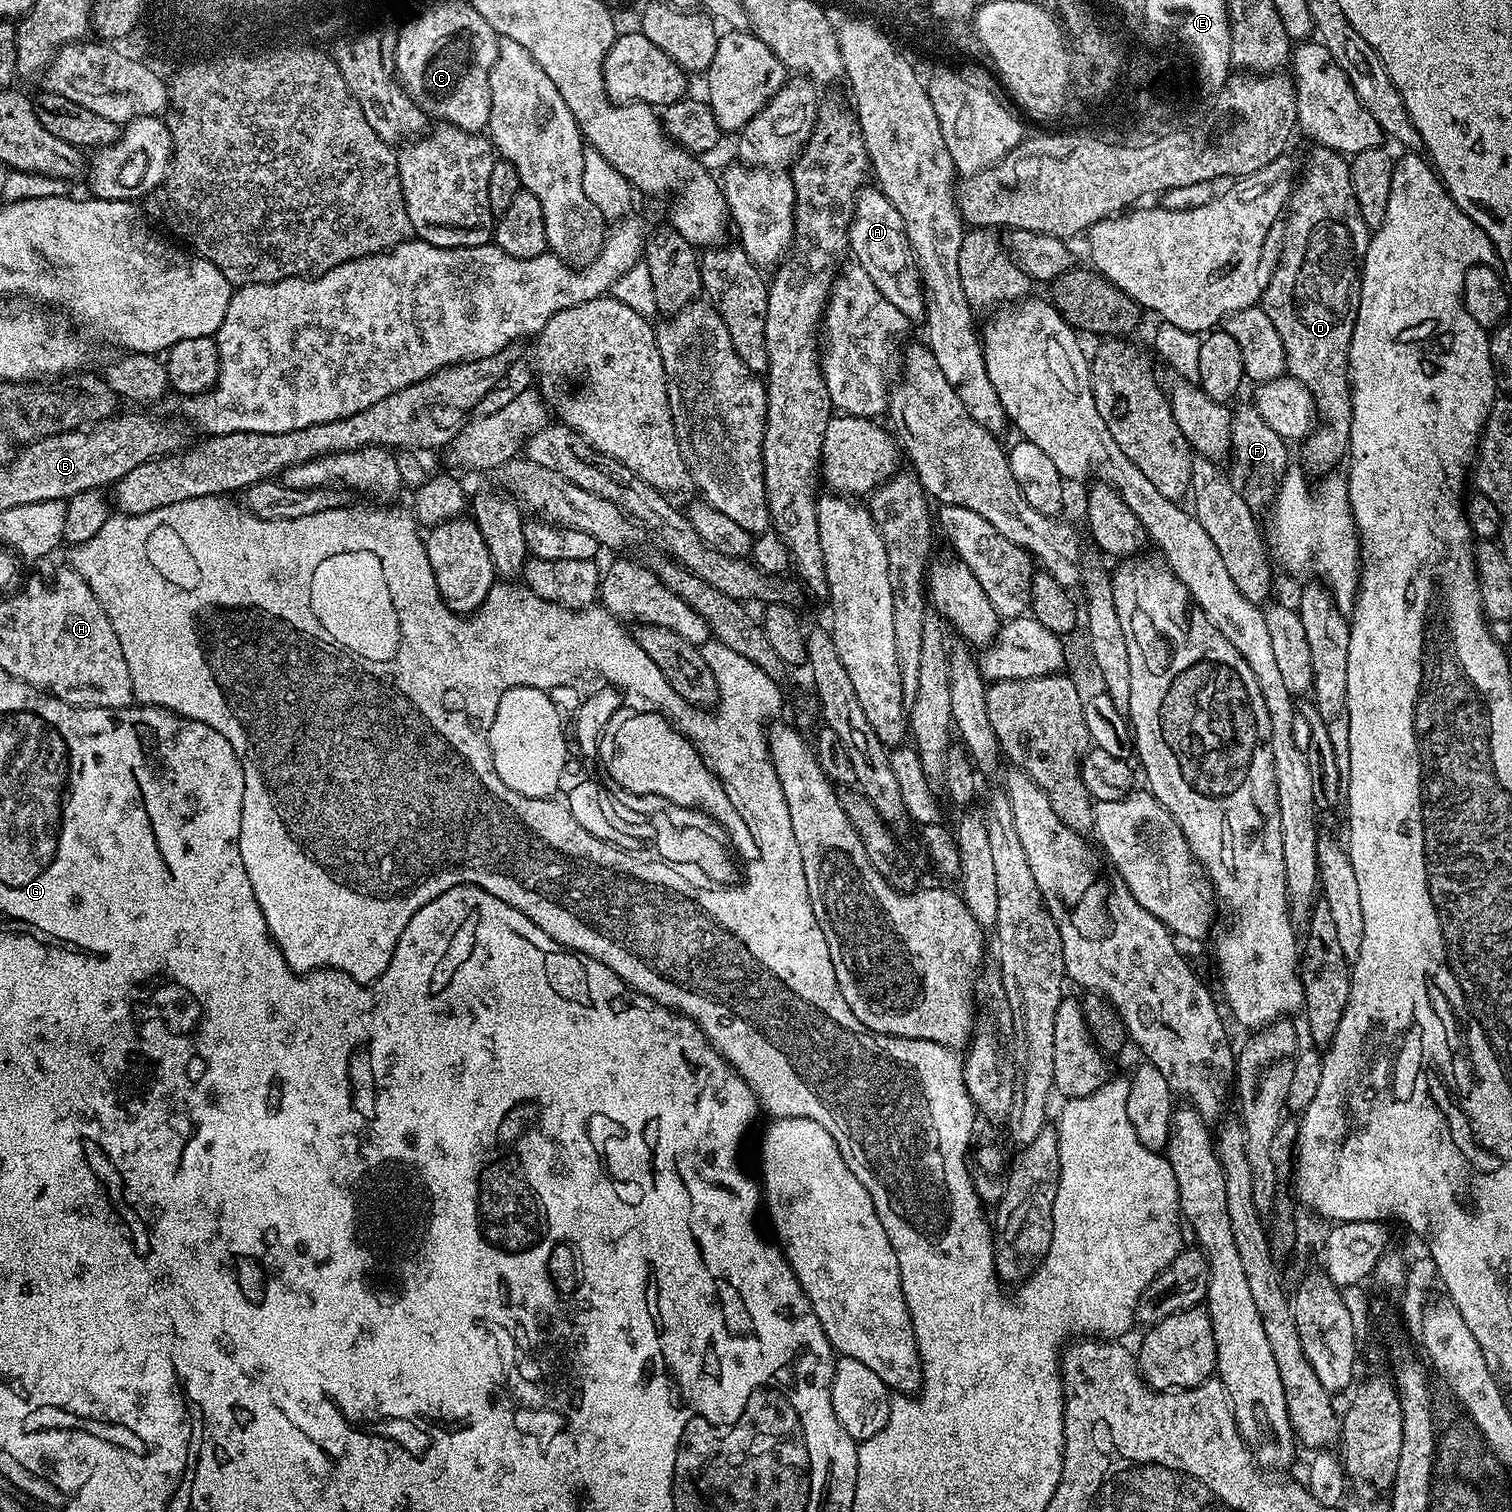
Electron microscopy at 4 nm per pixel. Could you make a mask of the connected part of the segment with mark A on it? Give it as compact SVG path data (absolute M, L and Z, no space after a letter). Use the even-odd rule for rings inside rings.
M868 186L857 195L852 205L852 224L848 228L848 247L855 263L870 274L870 282L882 290L882 298L902 310L910 322L924 319L924 287L916 260L912 257L912 247L904 233L902 214L894 210L890 198L879 187Z

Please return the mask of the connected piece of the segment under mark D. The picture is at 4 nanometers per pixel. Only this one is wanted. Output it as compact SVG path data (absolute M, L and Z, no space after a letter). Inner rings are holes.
M1316 146L1313 147L1313 149L1313 152L1305 158L1304 164L1302 160L1302 167L1298 172L1298 179L1295 181L1286 203L1286 219L1283 221L1283 224L1285 223L1284 241L1280 244L1280 261L1277 262L1276 269L1272 272L1272 277L1270 277L1269 280L1267 277L1266 283L1263 285L1262 307L1264 313L1270 318L1270 322L1274 322L1274 330L1278 330L1278 338L1282 338L1284 367L1287 375L1292 376L1298 382L1302 382L1302 386L1311 394L1312 400L1316 404L1316 414L1319 420L1299 445L1299 448L1301 447L1301 461L1299 460L1299 463L1303 465L1309 473L1328 474L1335 469L1332 467L1334 467L1339 460L1341 463L1341 461L1345 459L1348 450L1350 418L1352 417L1352 388L1348 385L1348 347L1350 346L1350 338L1354 334L1356 315L1360 309L1360 269L1364 267L1364 255L1368 249L1370 229L1366 226L1366 222L1362 222L1362 214L1358 210L1358 198L1354 198L1354 186L1352 185L1350 170L1348 169L1349 161L1345 159L1341 153L1332 152L1329 148Z

